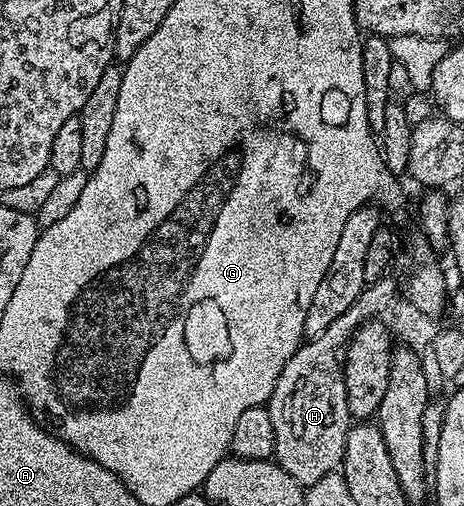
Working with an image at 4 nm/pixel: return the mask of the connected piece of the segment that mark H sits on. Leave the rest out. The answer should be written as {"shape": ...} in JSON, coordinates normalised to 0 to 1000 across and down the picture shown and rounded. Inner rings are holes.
{"shape":[[[845,547],[791,561],[763,603],[754,603],[754,611],[746,611],[737,626],[711,634],[711,644],[696,654],[694,666],[649,676],[634,706],[616,713],[591,761],[591,777],[573,798],[582,832],[591,832],[591,911],[657,966],[705,937],[722,933],[741,911],[754,842],[739,719],[750,676],[789,632],[825,625],[825,615],[851,591],[853,559]]]}

